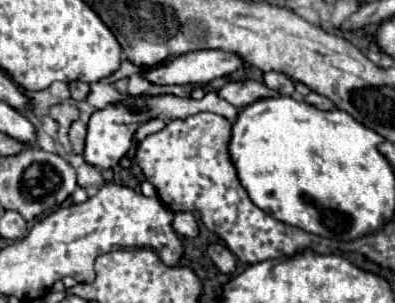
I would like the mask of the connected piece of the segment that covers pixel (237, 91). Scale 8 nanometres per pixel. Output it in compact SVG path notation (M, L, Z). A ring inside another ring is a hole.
M241 80L241 82L227 82L219 88L219 96L223 96L227 102L231 102L237 108L245 108L247 104L253 104L255 100L277 96L279 92L269 90L263 82L255 80Z

